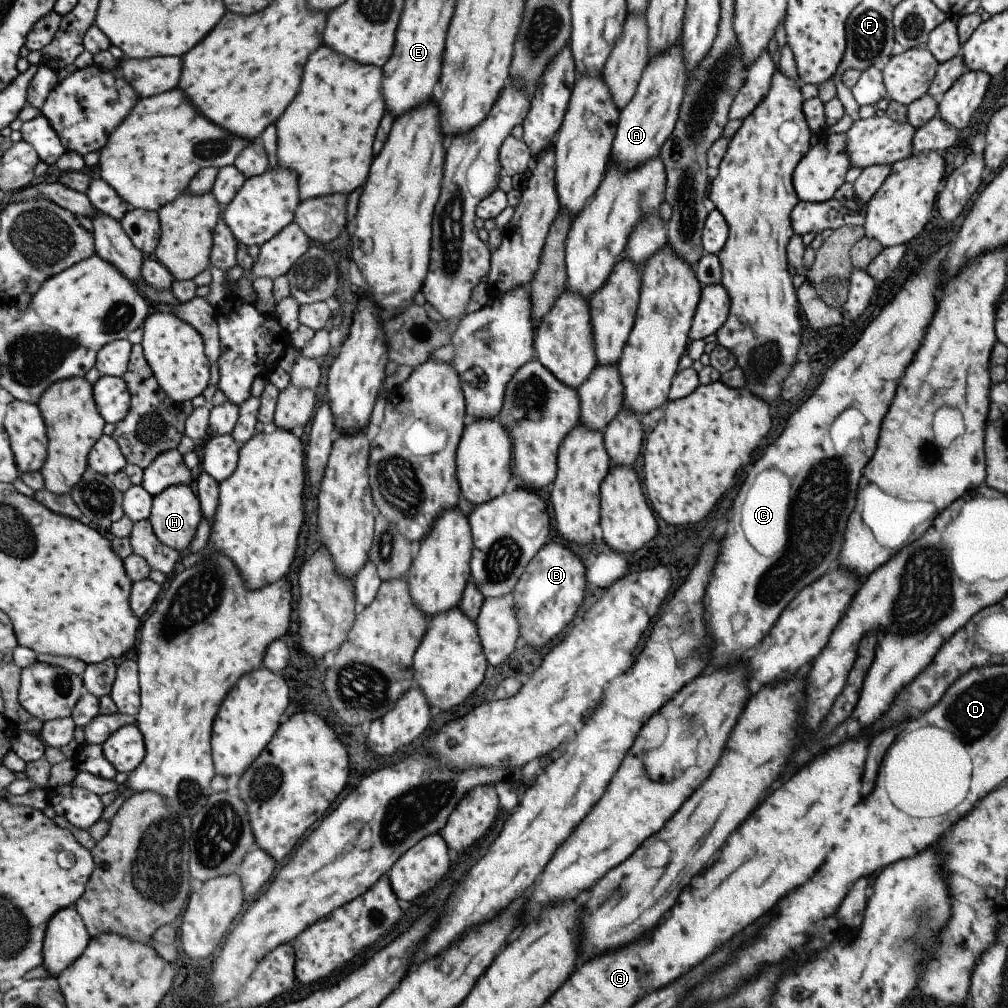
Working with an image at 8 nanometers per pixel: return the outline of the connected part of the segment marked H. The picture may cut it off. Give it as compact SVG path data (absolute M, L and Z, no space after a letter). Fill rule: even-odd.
M187 485L170 486L152 496L148 519L153 534L178 553L189 546L201 517L199 501Z

